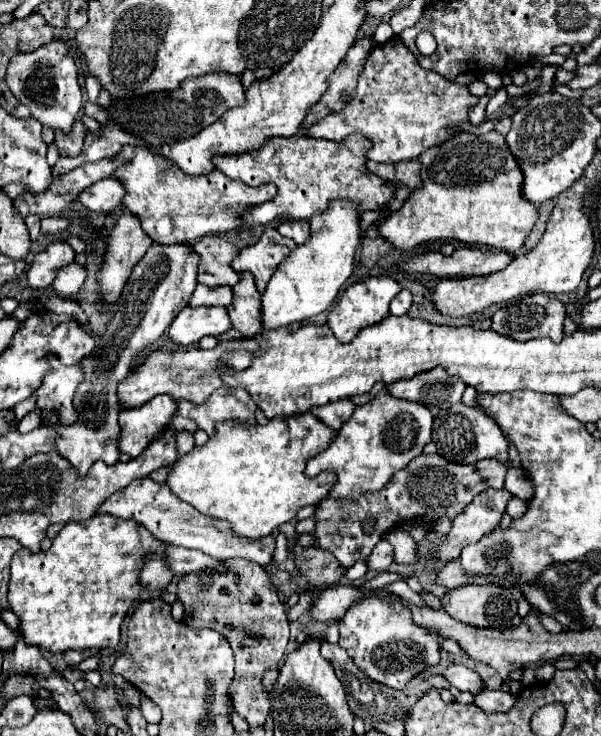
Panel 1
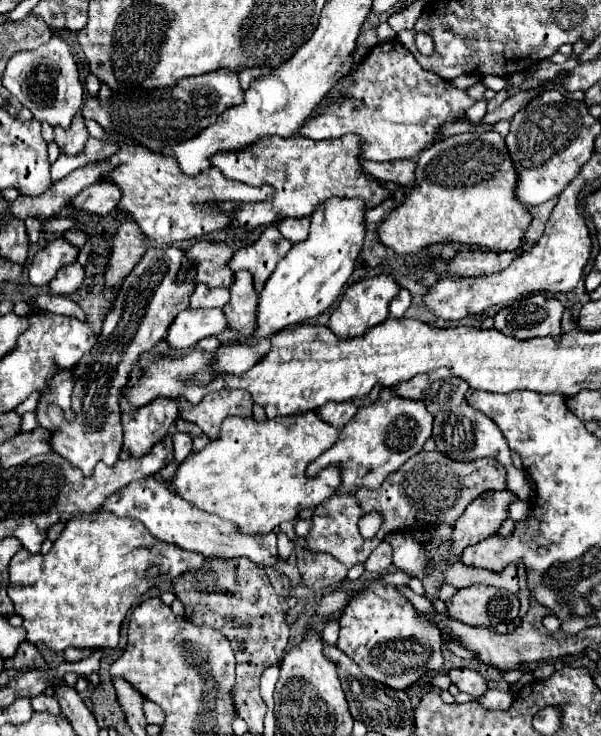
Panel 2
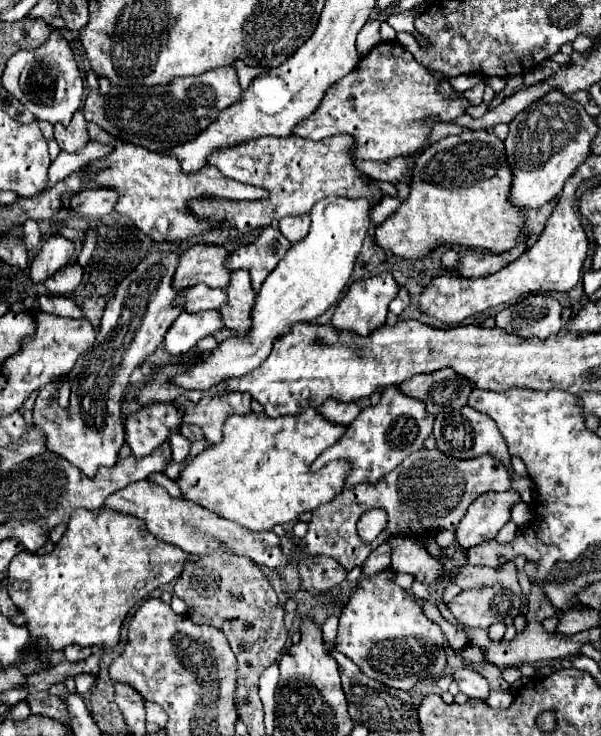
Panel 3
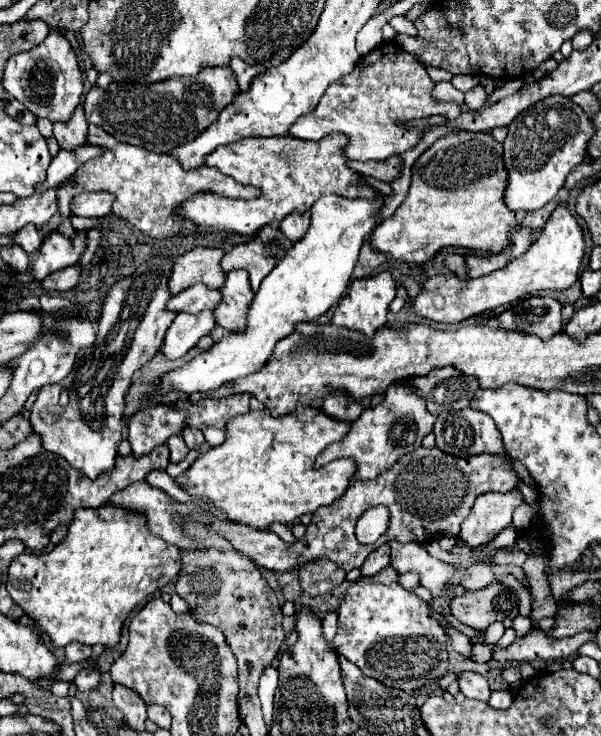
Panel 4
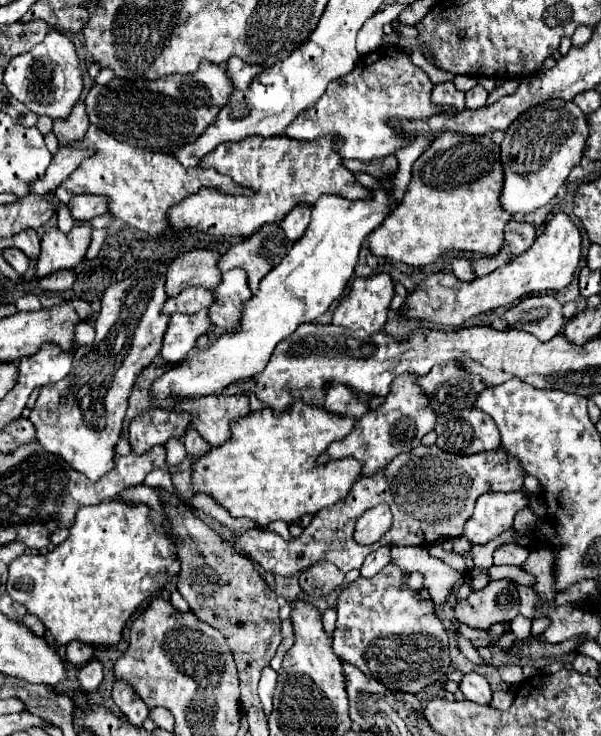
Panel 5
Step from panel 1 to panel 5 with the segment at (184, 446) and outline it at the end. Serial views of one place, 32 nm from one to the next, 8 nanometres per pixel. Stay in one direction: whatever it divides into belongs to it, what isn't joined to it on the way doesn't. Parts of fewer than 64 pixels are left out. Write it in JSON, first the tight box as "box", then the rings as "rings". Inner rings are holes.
{"box":[164,440,186,466],"rings":[[[168,440],[168,444],[164,444],[164,448],[166,448],[168,466],[178,466],[186,458],[186,448],[184,448],[182,440]]]}

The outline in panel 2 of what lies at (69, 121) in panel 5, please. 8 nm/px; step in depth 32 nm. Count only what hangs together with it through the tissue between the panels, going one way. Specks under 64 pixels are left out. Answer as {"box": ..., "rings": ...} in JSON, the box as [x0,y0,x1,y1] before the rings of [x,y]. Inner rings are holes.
{"box":[54,112,88,154],"rings":[[[78,112],[70,124],[68,130],[56,126],[54,128],[54,134],[56,134],[56,144],[60,146],[60,152],[68,152],[68,154],[76,154],[84,148],[86,140],[88,140],[88,130],[86,130],[86,124],[84,124],[84,118],[82,114]]]}

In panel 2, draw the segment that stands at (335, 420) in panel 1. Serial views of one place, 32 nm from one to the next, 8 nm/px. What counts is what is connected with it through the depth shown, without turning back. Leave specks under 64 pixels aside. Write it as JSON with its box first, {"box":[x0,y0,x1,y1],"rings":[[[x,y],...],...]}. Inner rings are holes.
{"box":[316,402,358,428],"rings":[[[328,402],[328,404],[324,404],[324,408],[316,410],[316,414],[324,422],[328,422],[328,424],[332,424],[336,428],[346,426],[352,420],[352,416],[356,416],[356,412],[358,412],[358,406],[354,402],[344,402],[344,404]]]}

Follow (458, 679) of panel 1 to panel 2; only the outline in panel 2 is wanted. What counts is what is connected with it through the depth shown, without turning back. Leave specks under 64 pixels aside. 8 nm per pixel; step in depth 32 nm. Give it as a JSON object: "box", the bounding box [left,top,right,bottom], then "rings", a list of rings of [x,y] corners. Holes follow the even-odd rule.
{"box":[448,668,488,698],"rings":[[[452,668],[448,672],[448,676],[460,688],[460,692],[466,692],[466,694],[470,694],[474,698],[480,698],[480,696],[484,696],[488,692],[488,682],[476,670]]]}

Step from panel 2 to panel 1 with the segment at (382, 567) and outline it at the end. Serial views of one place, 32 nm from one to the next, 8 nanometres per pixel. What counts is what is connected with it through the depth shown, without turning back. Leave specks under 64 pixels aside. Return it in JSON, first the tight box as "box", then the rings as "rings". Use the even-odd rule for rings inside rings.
{"box":[366,540,394,572],"rings":[[[380,540],[380,544],[368,556],[366,566],[368,566],[368,570],[374,570],[374,572],[386,572],[392,562],[394,562],[392,560],[392,546],[386,540]]]}

